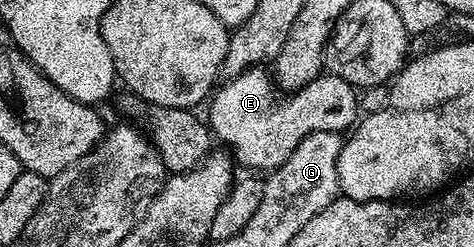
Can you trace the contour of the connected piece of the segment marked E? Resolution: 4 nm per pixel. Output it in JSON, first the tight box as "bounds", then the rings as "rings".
{"bounds":[207,68,359,171],"rings":[[[253,68],[243,74],[232,76],[225,81],[225,85],[212,94],[207,108],[207,123],[212,134],[223,144],[233,155],[234,160],[253,169],[270,171],[277,168],[294,152],[298,143],[311,132],[335,132],[341,133],[348,130],[359,115],[359,95],[356,88],[342,78],[335,77],[328,73],[318,75],[315,81],[309,82],[300,90],[286,95],[276,90],[272,76],[264,72],[264,68]]]}

